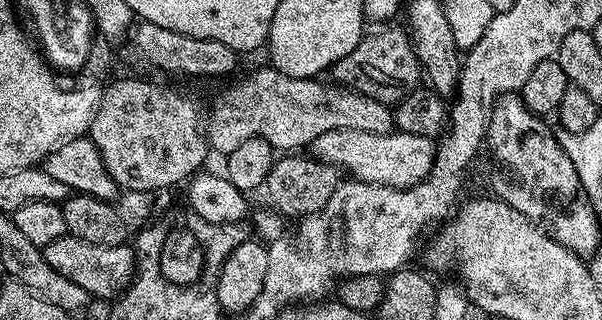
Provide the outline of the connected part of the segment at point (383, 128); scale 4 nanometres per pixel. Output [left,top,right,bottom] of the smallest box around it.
[207,65,394,156]

